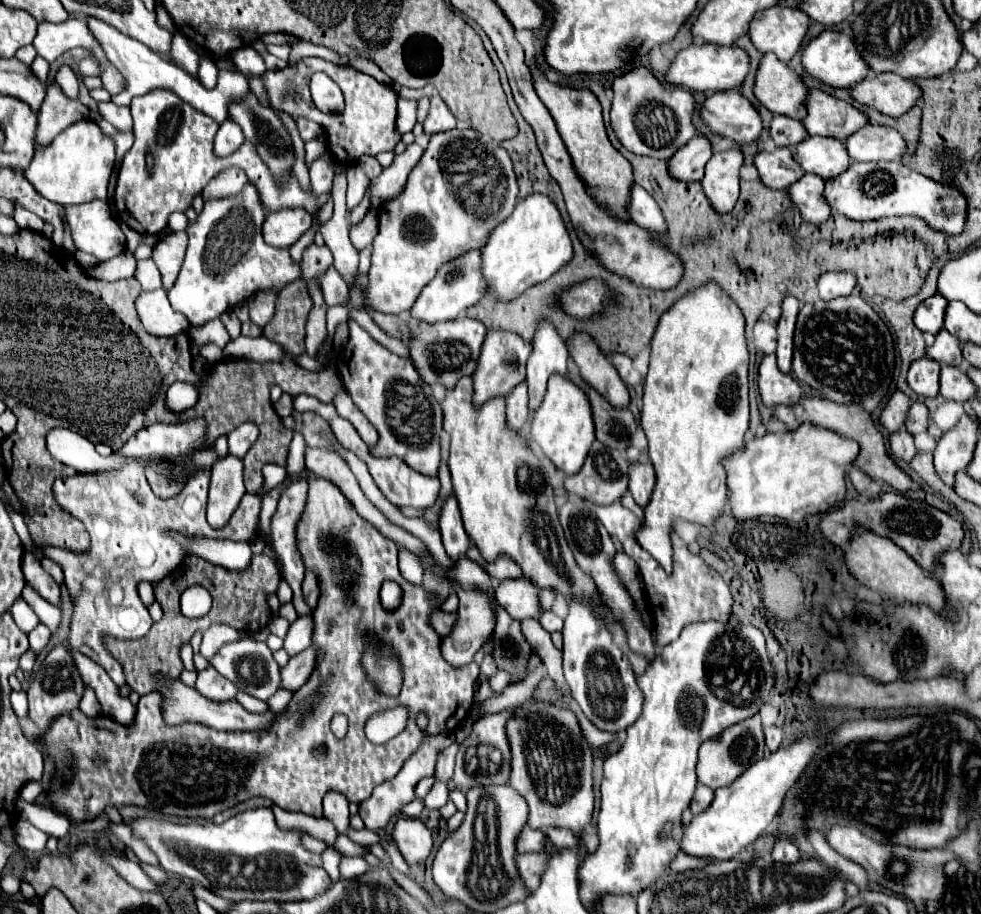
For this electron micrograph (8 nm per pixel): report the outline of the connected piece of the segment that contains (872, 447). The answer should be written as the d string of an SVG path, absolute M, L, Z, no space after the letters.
M805 396L805 404L797 404L797 406L777 406L775 408L775 416L787 424L789 430L797 430L801 424L809 422L813 426L823 426L827 430L833 430L837 432L839 436L845 436L845 438L851 438L859 444L859 454L857 458L853 460L853 466L859 468L861 472L865 472L871 480L881 480L889 486L893 486L895 490L899 492L907 492L907 490L917 490L919 484L915 484L903 470L899 470L893 462L893 458L887 454L885 450L885 442L879 434L879 430L875 428L875 424L871 422L871 416L869 412L865 412L859 404L837 404L837 402L829 402L825 398L811 398L811 396Z

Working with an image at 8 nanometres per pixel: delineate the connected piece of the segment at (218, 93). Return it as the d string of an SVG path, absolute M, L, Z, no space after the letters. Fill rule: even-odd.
M89 16L87 26L89 26L91 34L97 38L97 42L101 44L101 50L105 52L105 56L121 70L121 74L127 80L127 90L111 98L118 106L130 106L133 96L147 94L153 88L167 88L167 90L173 90L177 96L181 96L185 102L189 102L193 108L205 112L207 116L211 116L217 124L221 125L223 120L227 118L229 104L247 94L247 84L241 84L241 74L239 72L220 69L217 86L213 90L207 90L207 88L201 86L199 80L191 80L191 76L185 70L181 70L179 66L175 66L171 62L165 62L155 52L149 52L149 48L145 48L145 44L117 32L113 26L105 24L103 20L97 20L97 18Z

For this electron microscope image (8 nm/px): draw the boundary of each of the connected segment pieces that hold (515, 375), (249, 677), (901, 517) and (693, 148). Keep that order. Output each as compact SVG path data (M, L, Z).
M489 330L485 344L481 348L481 356L477 360L477 368L473 372L473 406L479 408L483 402L507 396L517 384L525 380L525 364L531 352L531 344L521 340L517 334L503 330Z
M239 638L235 642L229 642L219 648L219 652L209 660L209 664L225 678L229 678L233 684L237 684L237 690L249 692L249 696L267 700L273 692L279 690L279 666L273 660L271 650L265 642L257 642L251 638Z
M885 492L881 498L869 500L869 502L849 500L843 508L827 512L819 520L819 530L821 530L821 534L831 544L835 544L835 546L847 546L855 524L863 524L867 530L871 530L871 532L875 532L879 536L891 538L925 572L933 572L937 568L935 566L935 558L941 552L945 552L945 550L959 548L961 540L963 540L963 528L961 528L961 524L957 520L953 520L949 514L927 506L925 502L909 500L903 494L895 494L895 492Z
M695 136L685 148L667 160L667 170L673 180L697 182L703 176L703 168L711 156L711 144L703 136Z

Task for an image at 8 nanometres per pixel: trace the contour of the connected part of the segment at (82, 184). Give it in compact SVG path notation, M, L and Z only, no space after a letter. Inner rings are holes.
M81 120L73 126L69 126L67 130L63 130L47 148L41 148L35 152L35 158L31 162L31 166L25 170L25 178L27 182L47 200L57 202L57 204L83 204L89 200L107 200L107 184L109 184L109 176L113 172L113 164L115 164L115 144L111 138L103 136L99 126L93 120Z

